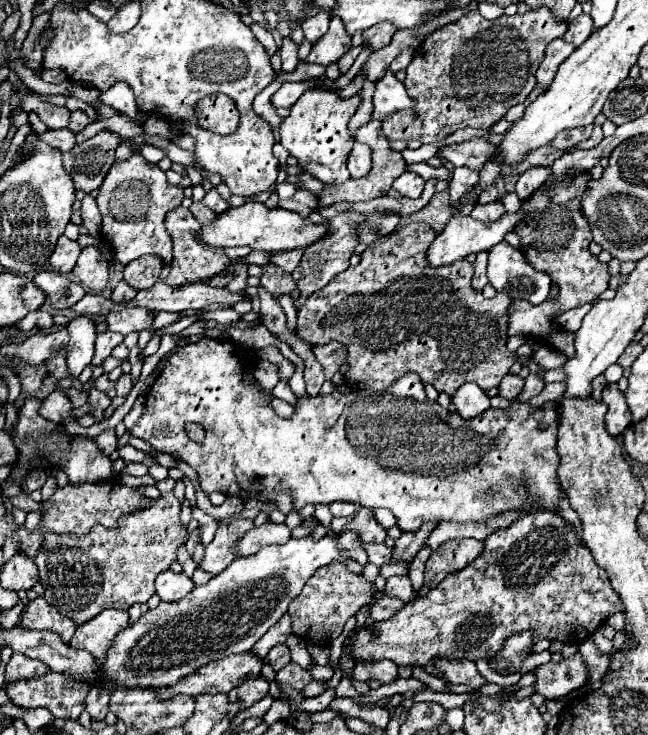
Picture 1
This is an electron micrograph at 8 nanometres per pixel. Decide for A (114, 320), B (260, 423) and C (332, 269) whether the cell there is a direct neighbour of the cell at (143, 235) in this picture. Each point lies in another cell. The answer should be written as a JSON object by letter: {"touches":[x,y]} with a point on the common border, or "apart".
{"A":"apart","B":"apart","C":"apart"}

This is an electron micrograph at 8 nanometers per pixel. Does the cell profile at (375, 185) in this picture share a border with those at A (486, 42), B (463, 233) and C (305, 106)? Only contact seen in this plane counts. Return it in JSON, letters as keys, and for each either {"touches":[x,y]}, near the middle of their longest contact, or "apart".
{"A":{"touches":[383,132]},"B":"apart","C":{"touches":[337,184]}}

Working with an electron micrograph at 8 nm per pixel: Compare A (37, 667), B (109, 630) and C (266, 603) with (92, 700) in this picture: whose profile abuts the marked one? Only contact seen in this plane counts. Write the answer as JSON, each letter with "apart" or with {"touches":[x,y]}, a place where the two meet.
{"A":"apart","B":"apart","C":{"touches":[103,689]}}

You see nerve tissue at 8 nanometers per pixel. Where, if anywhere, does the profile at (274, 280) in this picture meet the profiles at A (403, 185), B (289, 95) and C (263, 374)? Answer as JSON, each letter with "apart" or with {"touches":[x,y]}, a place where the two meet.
{"A":"apart","B":"apart","C":"apart"}

